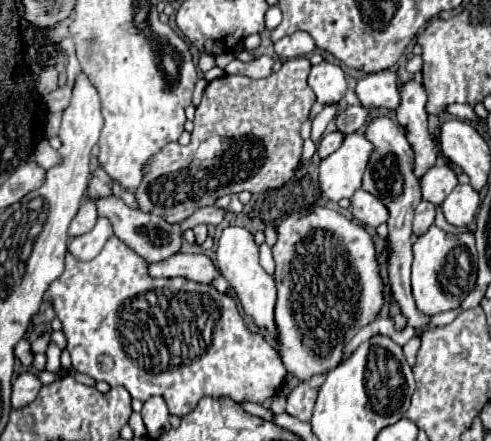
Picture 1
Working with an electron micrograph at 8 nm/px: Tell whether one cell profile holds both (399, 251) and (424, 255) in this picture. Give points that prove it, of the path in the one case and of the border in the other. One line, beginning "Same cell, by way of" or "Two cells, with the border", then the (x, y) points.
Two cells, with the border (415, 238), (412, 245), (414, 260), (412, 263), (412, 273), (410, 273), (413, 298), (415, 299), (417, 310), (432, 317)

